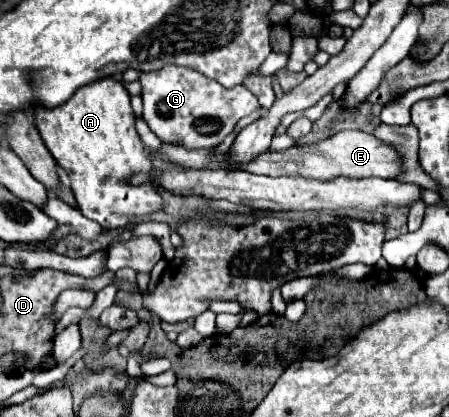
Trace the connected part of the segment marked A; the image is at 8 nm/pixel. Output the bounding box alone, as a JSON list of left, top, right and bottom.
[32,77,162,229]

